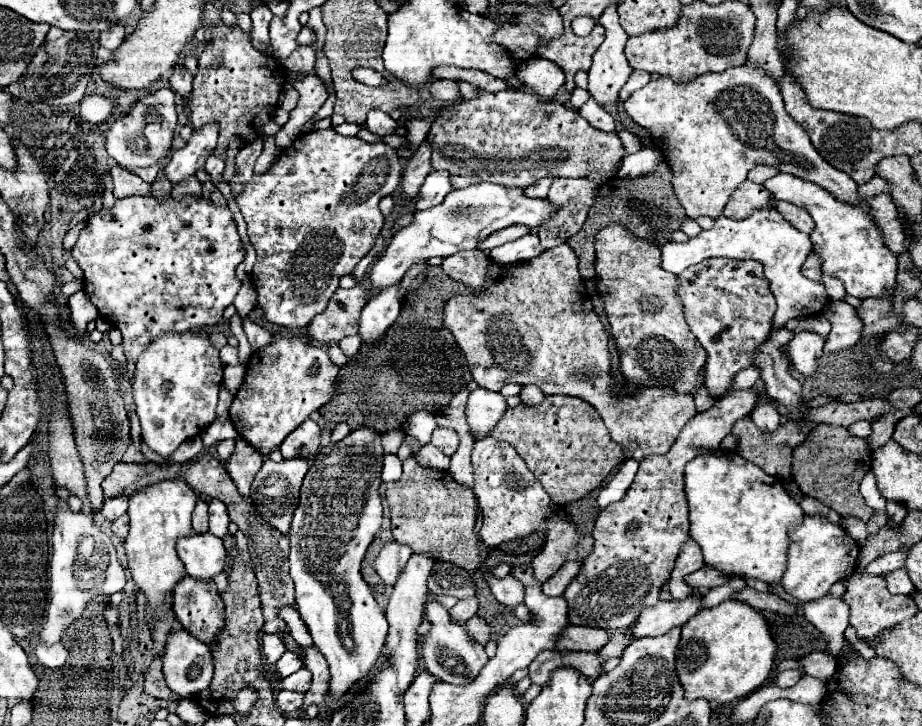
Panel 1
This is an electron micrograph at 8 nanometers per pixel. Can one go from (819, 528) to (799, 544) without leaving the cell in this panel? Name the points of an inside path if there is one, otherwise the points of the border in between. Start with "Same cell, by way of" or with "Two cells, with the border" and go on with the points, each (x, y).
Same cell, by way of (810, 538)

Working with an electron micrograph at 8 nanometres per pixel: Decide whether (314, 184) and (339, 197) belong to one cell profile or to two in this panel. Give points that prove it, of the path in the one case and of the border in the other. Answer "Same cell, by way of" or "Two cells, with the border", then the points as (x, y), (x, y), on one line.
Same cell, by way of (322, 189), (325, 199)

